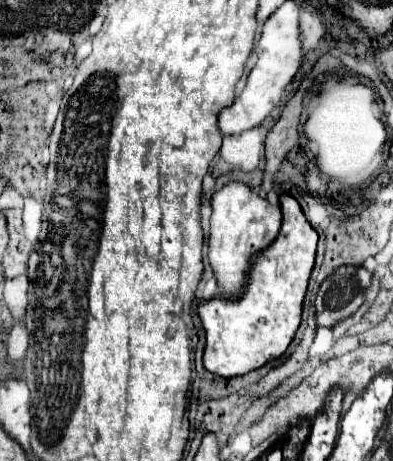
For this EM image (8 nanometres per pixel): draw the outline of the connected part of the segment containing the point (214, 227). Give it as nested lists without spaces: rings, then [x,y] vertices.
[[[230,182],[212,196],[212,216],[210,216],[210,238],[208,238],[208,260],[222,296],[236,298],[246,286],[246,274],[250,262],[262,250],[266,250],[272,240],[276,240],[282,224],[280,206],[272,206],[266,198],[254,194],[246,184]]]

